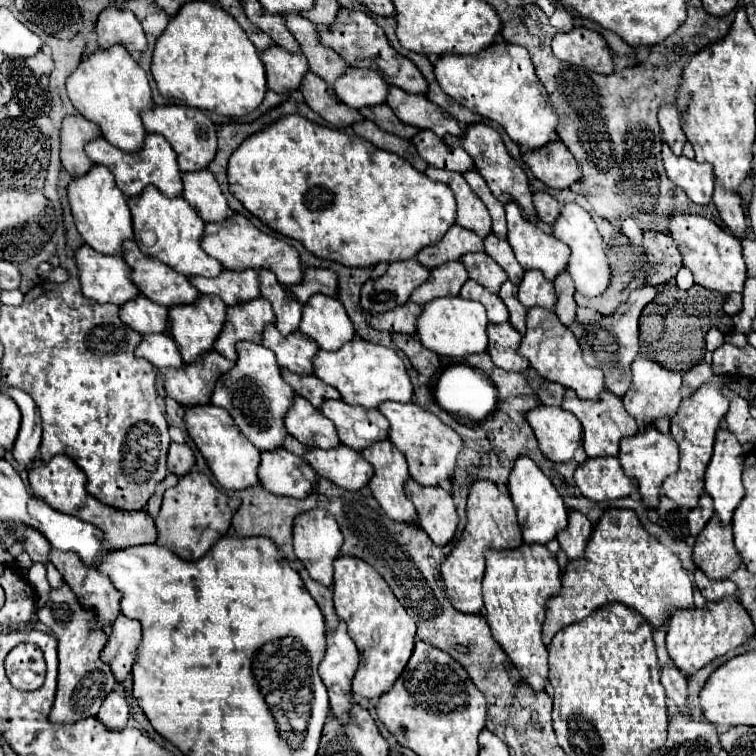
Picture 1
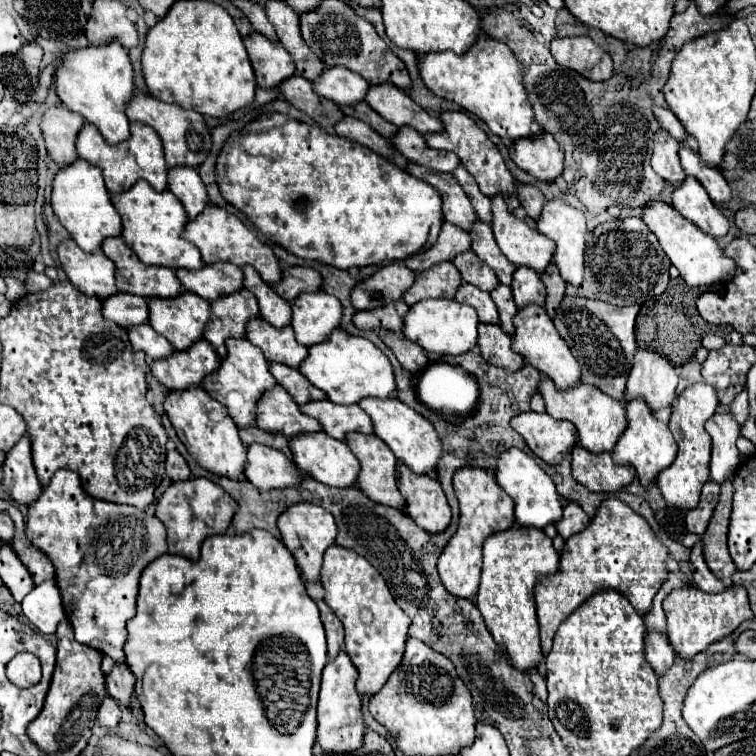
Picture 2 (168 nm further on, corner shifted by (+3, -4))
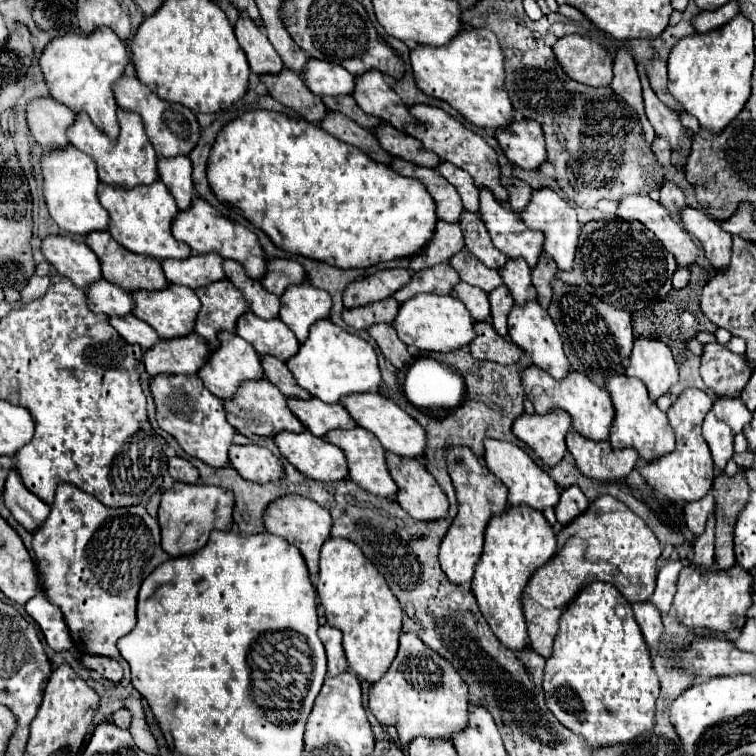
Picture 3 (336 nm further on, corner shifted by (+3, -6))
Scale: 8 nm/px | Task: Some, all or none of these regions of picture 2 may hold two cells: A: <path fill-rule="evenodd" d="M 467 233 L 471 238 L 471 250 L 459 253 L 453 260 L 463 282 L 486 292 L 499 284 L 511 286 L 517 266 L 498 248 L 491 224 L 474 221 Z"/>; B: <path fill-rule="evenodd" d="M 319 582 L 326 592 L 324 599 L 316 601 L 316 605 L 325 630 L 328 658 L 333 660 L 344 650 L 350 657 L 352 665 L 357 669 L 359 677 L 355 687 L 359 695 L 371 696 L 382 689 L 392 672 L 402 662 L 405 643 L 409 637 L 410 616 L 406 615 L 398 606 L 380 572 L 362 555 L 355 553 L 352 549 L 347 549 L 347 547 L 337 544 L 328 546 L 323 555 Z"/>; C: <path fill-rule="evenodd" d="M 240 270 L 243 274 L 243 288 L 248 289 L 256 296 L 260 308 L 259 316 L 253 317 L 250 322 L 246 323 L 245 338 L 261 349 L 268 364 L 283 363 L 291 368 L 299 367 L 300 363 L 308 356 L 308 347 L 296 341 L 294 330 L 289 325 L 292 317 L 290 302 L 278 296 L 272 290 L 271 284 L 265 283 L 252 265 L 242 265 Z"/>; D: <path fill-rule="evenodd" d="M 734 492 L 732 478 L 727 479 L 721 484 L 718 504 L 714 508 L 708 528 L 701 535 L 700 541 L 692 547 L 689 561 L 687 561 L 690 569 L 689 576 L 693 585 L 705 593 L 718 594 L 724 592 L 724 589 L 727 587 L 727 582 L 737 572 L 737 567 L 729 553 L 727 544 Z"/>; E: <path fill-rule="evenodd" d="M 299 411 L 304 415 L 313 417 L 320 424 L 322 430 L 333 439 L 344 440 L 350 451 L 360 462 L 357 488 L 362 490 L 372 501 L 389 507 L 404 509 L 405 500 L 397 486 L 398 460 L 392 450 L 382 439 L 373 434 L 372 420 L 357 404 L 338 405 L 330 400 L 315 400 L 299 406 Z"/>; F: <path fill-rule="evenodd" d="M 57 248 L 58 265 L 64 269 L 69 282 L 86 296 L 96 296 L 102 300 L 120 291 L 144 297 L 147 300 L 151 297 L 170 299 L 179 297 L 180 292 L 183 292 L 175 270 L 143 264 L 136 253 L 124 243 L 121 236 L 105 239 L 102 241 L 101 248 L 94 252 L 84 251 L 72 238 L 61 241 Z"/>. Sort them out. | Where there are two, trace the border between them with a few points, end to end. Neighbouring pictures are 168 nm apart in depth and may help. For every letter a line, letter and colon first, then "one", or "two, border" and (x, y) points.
A: two, border (470, 250), (493, 271), (500, 283)
B: two, border (322, 600), (339, 619), (343, 627), (343, 649)
C: two, border (258, 316), (261, 316), (276, 327), (288, 325)
D: two, border (702, 537), (702, 552), (705, 563), (717, 576), (727, 581)
E: two, border (372, 434), (350, 431), (344, 439)
F: two, border (101, 248), (114, 265), (114, 281), (118, 290)

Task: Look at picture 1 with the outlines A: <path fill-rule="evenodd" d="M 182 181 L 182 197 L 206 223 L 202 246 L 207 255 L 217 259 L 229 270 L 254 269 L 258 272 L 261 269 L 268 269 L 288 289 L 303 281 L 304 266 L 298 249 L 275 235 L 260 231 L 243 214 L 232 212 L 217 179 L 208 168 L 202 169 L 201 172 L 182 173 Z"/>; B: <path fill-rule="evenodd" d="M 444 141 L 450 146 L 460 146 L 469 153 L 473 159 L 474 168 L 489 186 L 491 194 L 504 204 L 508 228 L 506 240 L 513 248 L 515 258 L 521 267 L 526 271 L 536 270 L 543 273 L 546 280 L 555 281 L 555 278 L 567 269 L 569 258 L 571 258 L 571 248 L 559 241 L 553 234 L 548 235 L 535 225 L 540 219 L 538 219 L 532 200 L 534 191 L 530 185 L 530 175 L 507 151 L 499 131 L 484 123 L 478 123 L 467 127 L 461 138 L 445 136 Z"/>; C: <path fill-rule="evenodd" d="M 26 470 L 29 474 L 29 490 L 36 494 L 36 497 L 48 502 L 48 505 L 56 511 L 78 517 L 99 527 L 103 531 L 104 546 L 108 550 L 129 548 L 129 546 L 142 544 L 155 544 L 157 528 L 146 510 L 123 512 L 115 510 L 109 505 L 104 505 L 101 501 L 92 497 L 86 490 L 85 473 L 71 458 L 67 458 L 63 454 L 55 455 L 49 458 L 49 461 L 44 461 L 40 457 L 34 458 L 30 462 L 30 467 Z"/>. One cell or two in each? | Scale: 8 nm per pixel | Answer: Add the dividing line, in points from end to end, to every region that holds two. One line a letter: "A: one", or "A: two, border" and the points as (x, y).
A: two, border (232, 213), (220, 222), (206, 224)
B: two, border (504, 204), (515, 203), (519, 207), (521, 214), (534, 224)
C: one

